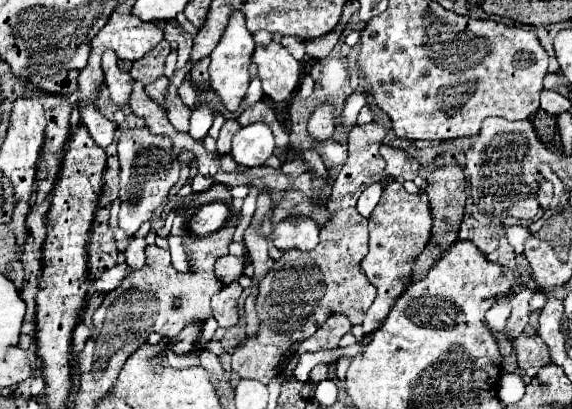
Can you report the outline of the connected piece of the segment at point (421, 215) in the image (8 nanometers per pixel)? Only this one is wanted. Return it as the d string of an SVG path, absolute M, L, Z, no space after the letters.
M389 180L383 188L379 204L375 206L369 218L369 254L361 262L363 274L377 288L377 298L373 306L367 310L365 320L361 324L367 334L375 332L383 324L391 306L409 286L413 264L417 256L423 252L423 248L427 246L429 236L431 236L431 214L429 214L429 204L425 196L409 194L403 188L403 184Z

